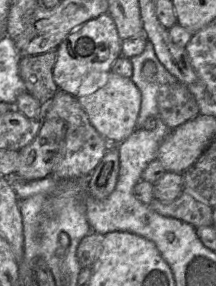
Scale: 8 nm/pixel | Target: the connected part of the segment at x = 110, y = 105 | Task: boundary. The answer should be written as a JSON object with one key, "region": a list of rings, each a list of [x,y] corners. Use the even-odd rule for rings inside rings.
{"region":[[[108,72],[106,83],[93,94],[77,97],[94,128],[112,145],[125,141],[136,130],[141,92],[131,78]]]}

